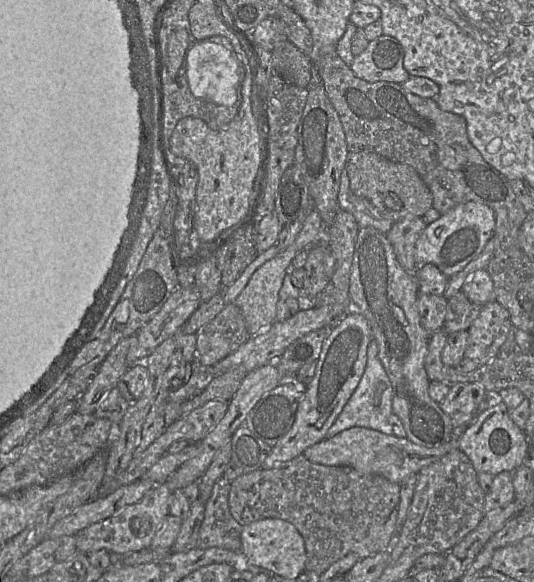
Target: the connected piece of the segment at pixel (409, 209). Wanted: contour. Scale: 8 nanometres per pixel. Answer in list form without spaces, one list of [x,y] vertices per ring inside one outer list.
[[[362,150],[348,153],[346,172],[353,194],[368,200],[385,218],[394,222],[408,215],[423,217],[433,205],[431,191],[410,165],[393,162],[373,151]]]

